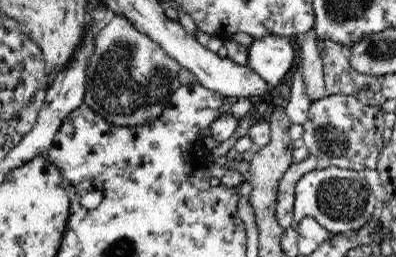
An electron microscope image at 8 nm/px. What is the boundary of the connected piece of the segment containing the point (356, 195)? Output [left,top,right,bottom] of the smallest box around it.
[291,166,376,233]

